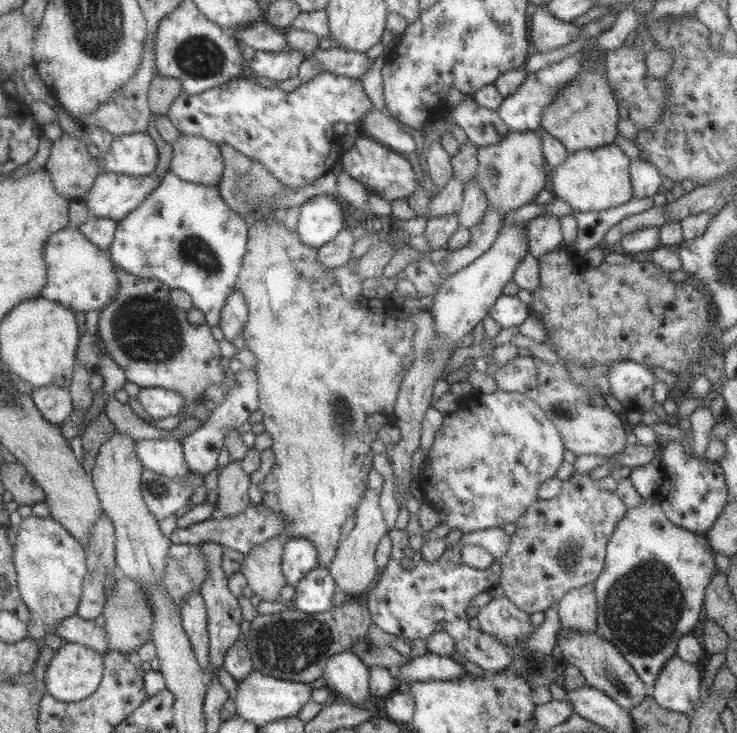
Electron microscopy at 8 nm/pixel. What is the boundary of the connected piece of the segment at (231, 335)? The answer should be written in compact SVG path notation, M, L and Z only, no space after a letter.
M235 288L226 301L225 308L221 312L220 328L223 330L223 338L232 342L236 336L240 336L247 326L249 310L246 299Z

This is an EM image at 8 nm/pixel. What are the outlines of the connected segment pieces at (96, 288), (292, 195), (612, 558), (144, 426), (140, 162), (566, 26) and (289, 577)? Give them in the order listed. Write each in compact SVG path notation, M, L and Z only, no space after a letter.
M63 228L46 241L47 283L41 297L54 300L72 312L88 312L106 308L116 296L119 278L115 264L106 257L106 251L92 244L78 228Z
M223 144L220 146L220 150L225 164L222 181L218 185L220 195L232 210L235 210L243 217L248 216L248 214L258 215L259 213L255 213L255 210L258 210L261 206L283 211L290 207L302 206L307 200L310 200L310 198L316 195L337 194L338 181L336 181L335 174L332 170L321 176L321 178L314 180L314 183L308 184L308 186L302 188L286 188L286 186L282 186L278 182L278 178L274 178L275 176L257 160L244 156L230 145Z
M656 496L643 498L636 508L628 508L610 537L605 567L594 582L598 601L598 632L618 648L626 662L644 681L648 694L655 688L656 679L666 662L676 655L680 638L692 632L700 620L706 587L717 572L715 553L706 534L690 532L673 525Z
M106 397L106 416L115 425L115 429L122 435L131 436L136 441L146 439L168 440L171 437L171 431L160 430L152 426L149 422L138 417L129 404L121 404L115 397Z
M148 132L116 135L110 152L103 156L106 173L144 176L154 172L156 164L158 164L158 149Z
M538 5L531 18L530 42L532 42L534 50L538 52L554 51L554 49L576 41L580 37L582 29L583 26L578 23L558 20L549 13L545 5Z
M306 538L284 540L282 568L287 584L296 586L313 568L319 566L319 552Z

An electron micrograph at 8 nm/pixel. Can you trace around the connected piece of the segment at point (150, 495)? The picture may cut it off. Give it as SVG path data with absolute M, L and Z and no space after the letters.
M143 469L141 481L145 503L158 521L184 511L194 490L205 482L199 472L190 471L189 477L180 482L150 469Z

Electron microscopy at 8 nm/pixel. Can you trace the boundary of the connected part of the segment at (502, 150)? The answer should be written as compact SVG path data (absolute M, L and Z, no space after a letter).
M510 131L504 140L486 147L479 147L478 170L475 180L486 194L490 206L497 208L506 218L509 210L532 203L548 184L544 151L540 131Z

